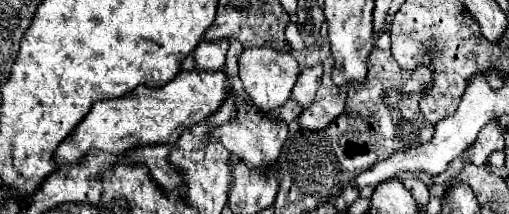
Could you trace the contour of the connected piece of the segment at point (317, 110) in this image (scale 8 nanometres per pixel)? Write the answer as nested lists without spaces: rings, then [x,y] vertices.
[[[330,76],[322,80],[314,102],[300,114],[302,129],[318,131],[326,128],[336,116],[344,112],[348,86],[336,86]]]

